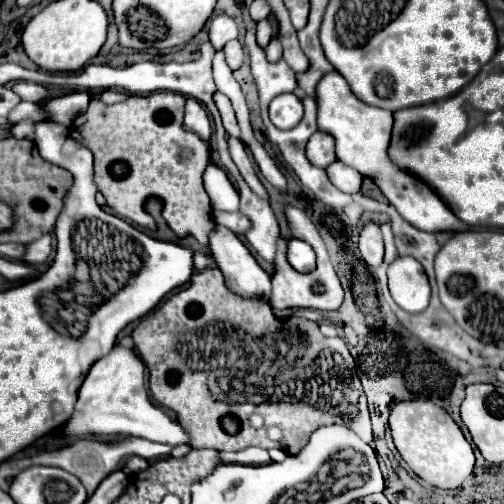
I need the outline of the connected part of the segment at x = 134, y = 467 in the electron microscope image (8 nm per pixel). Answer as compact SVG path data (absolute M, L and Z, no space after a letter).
M130 456L130 458L126 458L126 462L124 462L124 468L128 468L130 472L140 472L140 470L146 470L148 468L148 462L144 460L144 458L140 458L140 456Z

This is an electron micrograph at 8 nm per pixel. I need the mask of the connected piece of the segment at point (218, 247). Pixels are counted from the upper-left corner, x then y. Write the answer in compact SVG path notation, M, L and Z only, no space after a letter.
M216 226L210 232L210 254L214 256L216 266L222 270L222 274L226 278L226 286L234 294L244 296L244 298L254 298L254 296L264 298L264 300L270 298L270 290L272 290L270 274L260 268L256 258L250 254L250 250L240 242L240 238L232 230L228 230L226 226Z

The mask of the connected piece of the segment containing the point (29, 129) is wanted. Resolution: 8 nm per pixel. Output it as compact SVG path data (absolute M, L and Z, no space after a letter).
M24 120L24 124L12 126L10 134L12 134L14 138L30 138L30 140L32 140L32 138L34 138L34 122Z

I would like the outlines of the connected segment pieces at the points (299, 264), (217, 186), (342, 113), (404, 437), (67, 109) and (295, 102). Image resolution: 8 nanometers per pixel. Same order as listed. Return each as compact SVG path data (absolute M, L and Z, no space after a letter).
M292 238L288 242L288 262L298 270L298 272L312 272L316 268L316 254L306 244L304 240Z
M214 164L206 168L203 176L203 185L209 196L213 210L233 212L239 210L240 197L232 182L228 180L226 172Z
M336 70L326 74L318 86L318 128L324 132L330 132L336 138L336 156L340 162L356 168L362 176L374 180L374 184L380 188L380 192L388 198L388 202L398 210L398 214L408 220L414 228L426 230L426 232L462 232L468 230L464 222L460 222L448 206L440 200L436 192L432 192L430 186L426 186L420 178L412 176L410 172L404 172L398 168L386 154L390 146L392 136L392 124L394 116L390 110L370 106L354 96L348 82L342 74Z
M430 400L398 402L390 414L390 430L396 450L424 482L436 488L460 488L472 474L474 450L452 416Z
M72 92L60 98L52 98L44 104L46 112L50 112L50 122L58 122L58 124L72 124L72 120L76 116L80 116L82 112L86 112L90 102L90 94L88 92Z
M280 94L270 102L270 120L280 130L290 130L302 120L302 102L296 94Z

